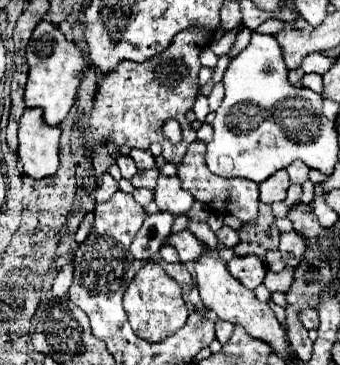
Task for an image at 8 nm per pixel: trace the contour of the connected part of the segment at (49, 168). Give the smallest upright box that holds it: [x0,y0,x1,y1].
[18,108,60,180]

